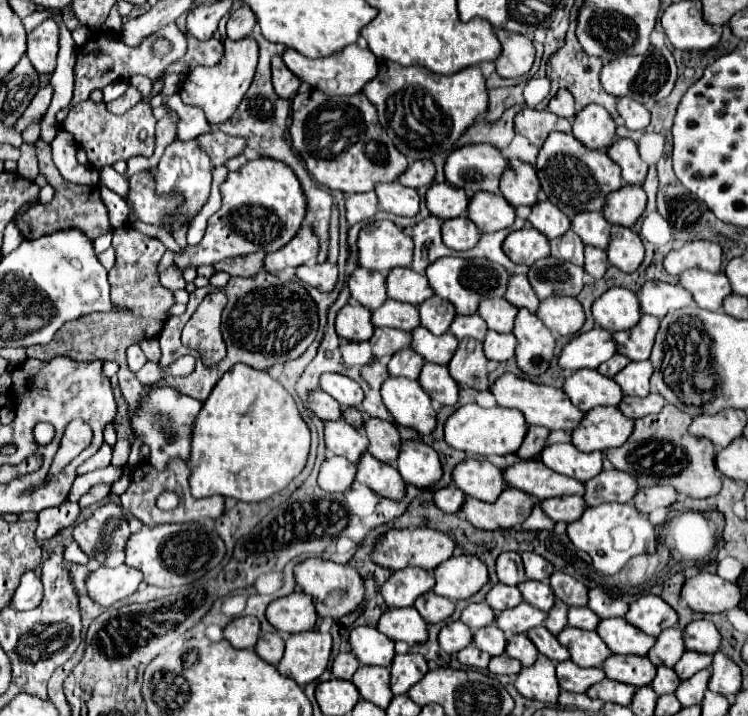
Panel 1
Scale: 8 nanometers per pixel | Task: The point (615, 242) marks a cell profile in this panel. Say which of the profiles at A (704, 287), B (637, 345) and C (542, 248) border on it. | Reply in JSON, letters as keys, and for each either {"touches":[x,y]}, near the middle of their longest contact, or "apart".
{"A":"apart","B":"apart","C":"apart"}

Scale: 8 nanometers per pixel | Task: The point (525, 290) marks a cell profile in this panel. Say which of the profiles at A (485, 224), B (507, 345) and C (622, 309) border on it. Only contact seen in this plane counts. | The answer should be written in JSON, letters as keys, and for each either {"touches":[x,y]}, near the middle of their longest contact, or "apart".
{"A":"apart","B":"apart","C":"apart"}

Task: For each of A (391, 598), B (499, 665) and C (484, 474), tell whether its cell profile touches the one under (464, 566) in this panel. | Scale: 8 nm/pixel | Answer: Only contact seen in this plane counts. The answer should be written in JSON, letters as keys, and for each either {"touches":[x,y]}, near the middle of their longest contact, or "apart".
{"A":{"touches":[434,579]},"B":"apart","C":"apart"}

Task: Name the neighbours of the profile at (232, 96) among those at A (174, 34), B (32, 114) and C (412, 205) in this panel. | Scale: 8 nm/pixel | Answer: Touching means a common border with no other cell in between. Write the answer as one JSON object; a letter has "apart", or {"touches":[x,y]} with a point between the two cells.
{"A":"apart","B":"apart","C":"apart"}

